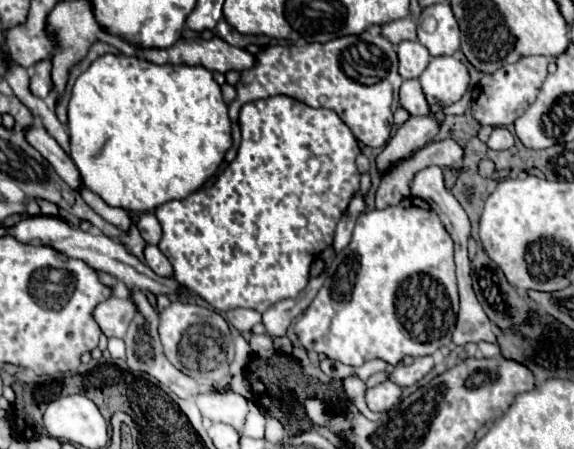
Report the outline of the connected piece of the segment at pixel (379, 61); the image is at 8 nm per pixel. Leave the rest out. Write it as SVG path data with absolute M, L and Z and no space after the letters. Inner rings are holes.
M364 31L360 35L344 35L332 39L328 43L308 43L306 47L296 45L270 45L262 47L256 53L256 65L240 73L240 81L236 85L238 99L229 104L228 113L232 123L238 121L241 105L256 99L266 99L272 95L288 95L310 107L328 107L340 115L340 119L350 127L354 137L368 147L384 147L392 131L392 115L398 109L398 87L402 77L398 75L398 57L394 45L382 35L372 35ZM264 67L266 75L256 75L256 71Z

